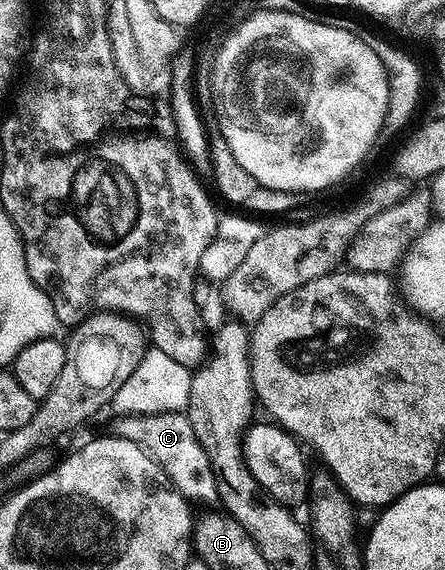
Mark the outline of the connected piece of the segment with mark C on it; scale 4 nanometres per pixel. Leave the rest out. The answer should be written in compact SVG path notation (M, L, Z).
M185 413L176 414L123 414L113 419L113 433L124 440L132 440L143 450L146 455L166 473L168 480L187 500L202 500L204 502L214 502L218 497L216 488L216 476L212 472L212 464L208 464L208 452L200 448L200 440L196 440L196 432L192 432L192 424L187 420Z

